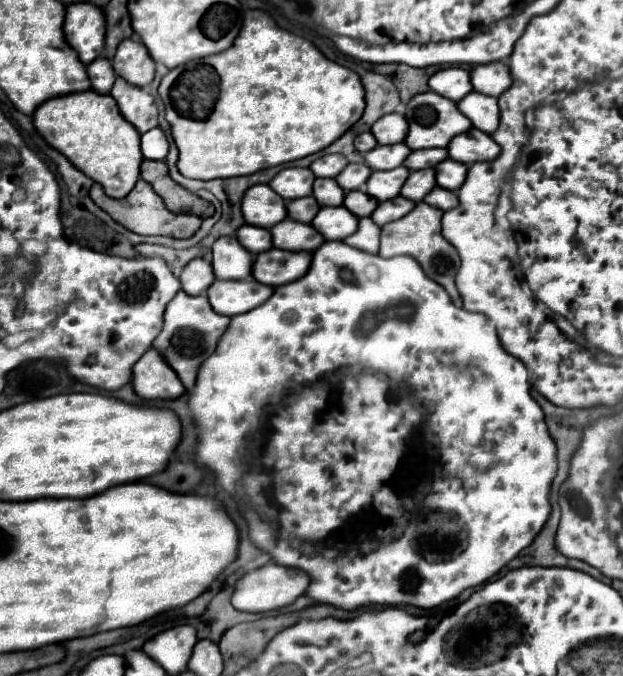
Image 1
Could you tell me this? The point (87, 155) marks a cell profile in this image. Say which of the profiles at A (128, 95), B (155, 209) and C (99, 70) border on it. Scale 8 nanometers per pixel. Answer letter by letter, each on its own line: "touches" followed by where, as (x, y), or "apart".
A: touches (122, 114)
B: touches (111, 196)
C: touches (99, 92)

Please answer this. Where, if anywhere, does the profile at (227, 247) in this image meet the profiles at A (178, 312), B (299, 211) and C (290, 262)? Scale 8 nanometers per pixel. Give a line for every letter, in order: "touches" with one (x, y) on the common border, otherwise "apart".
A: apart
B: apart
C: touches (252, 267)

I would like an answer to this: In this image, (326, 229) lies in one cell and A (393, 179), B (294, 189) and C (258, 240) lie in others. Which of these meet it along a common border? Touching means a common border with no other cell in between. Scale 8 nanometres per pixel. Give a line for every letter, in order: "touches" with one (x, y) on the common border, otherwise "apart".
A: apart
B: apart
C: apart

